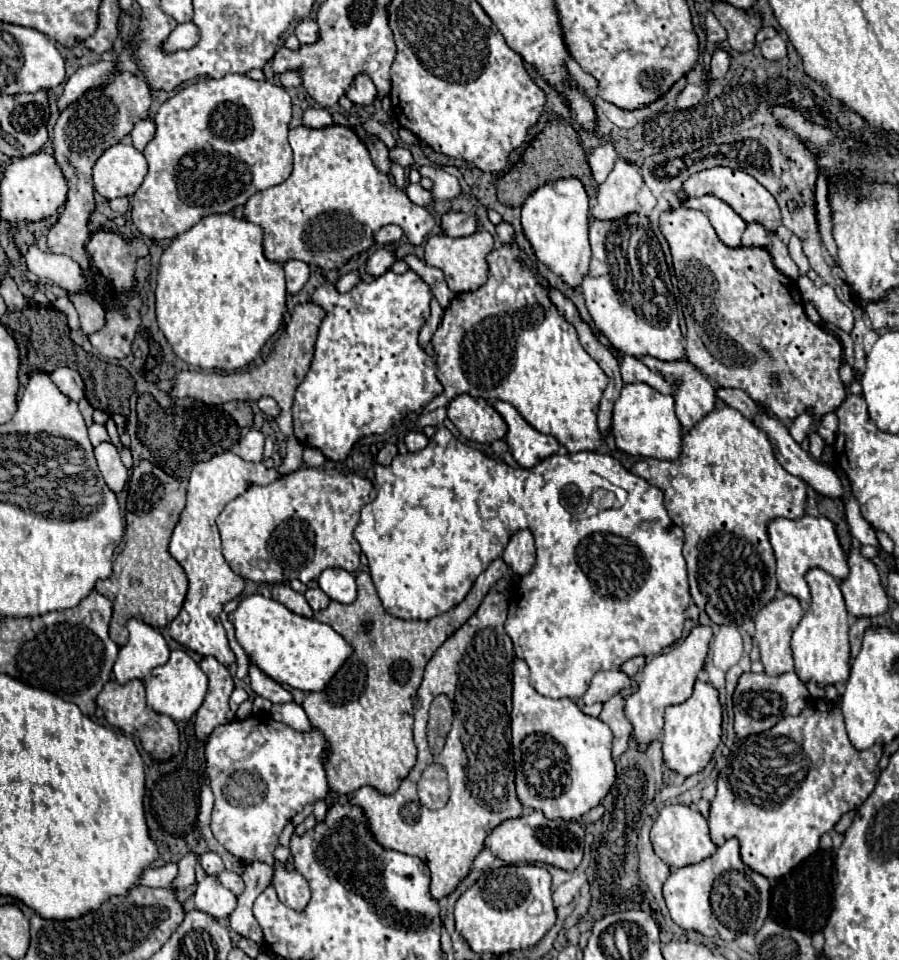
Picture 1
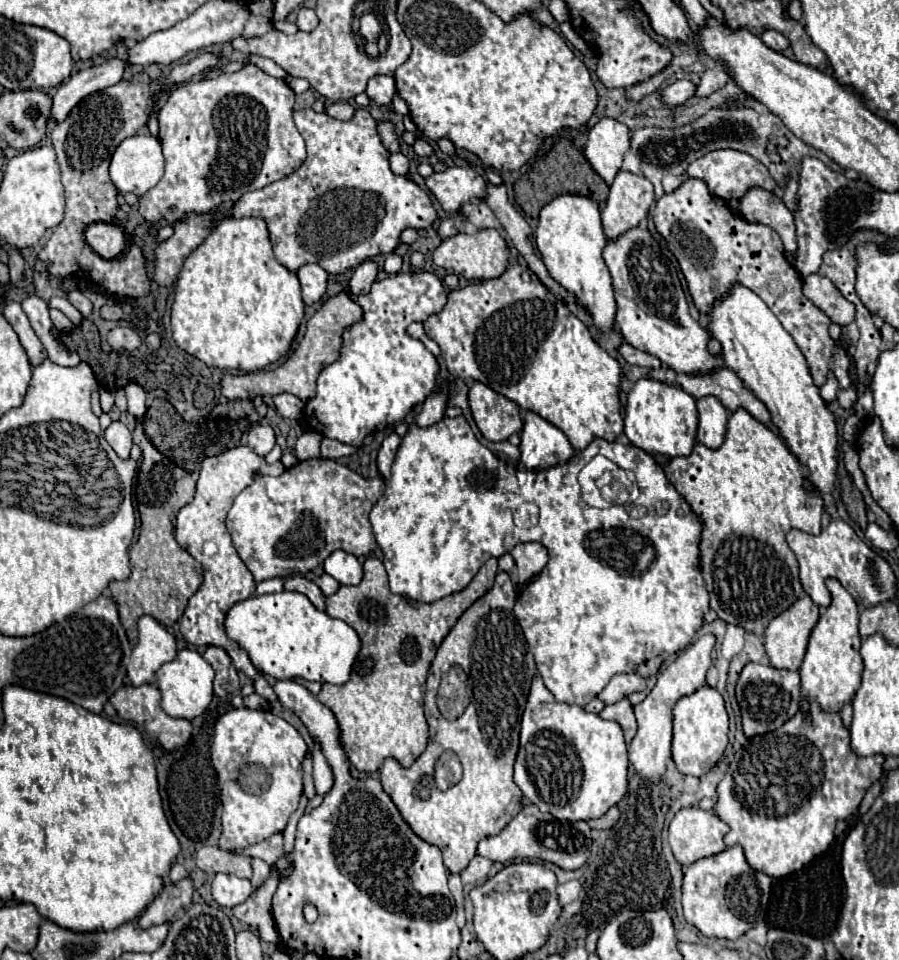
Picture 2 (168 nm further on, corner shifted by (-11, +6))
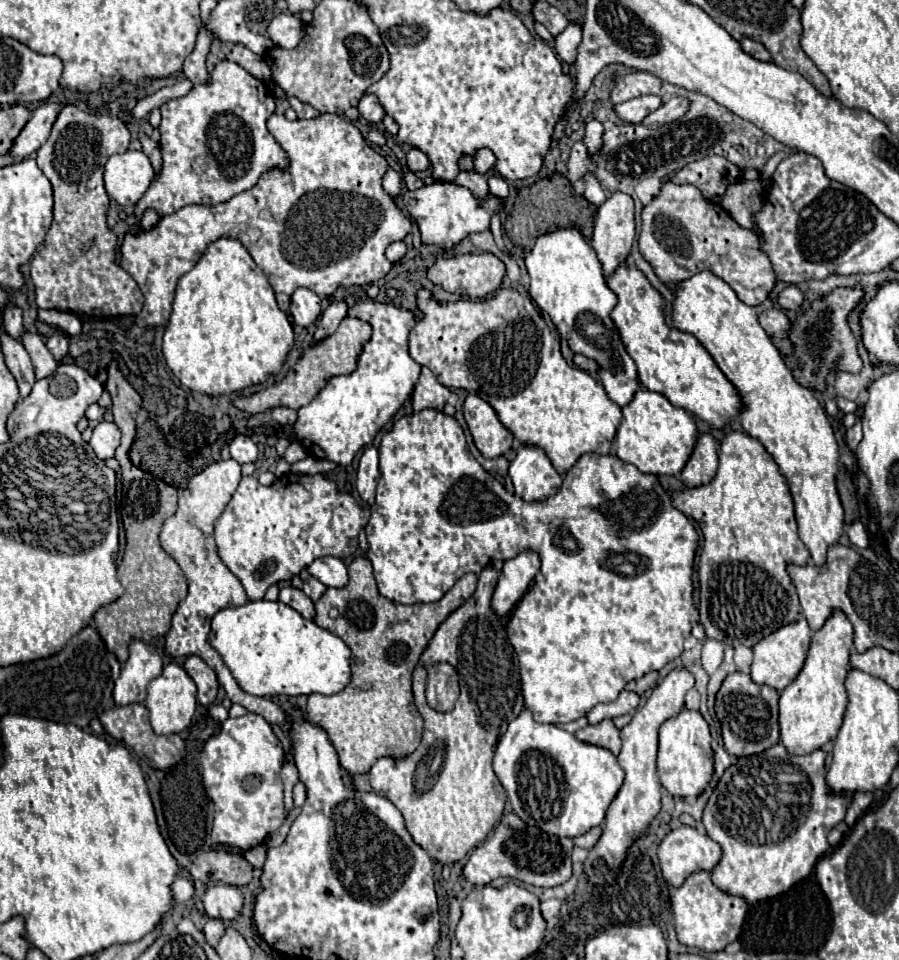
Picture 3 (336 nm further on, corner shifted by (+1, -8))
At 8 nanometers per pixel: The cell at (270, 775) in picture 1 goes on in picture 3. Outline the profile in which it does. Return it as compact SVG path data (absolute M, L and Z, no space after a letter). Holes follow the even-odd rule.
M248 712L242 718L228 718L220 734L212 736L200 754L202 782L206 794L216 806L212 846L226 844L242 852L262 844L284 822L284 794L280 766L284 748L272 726L258 714Z

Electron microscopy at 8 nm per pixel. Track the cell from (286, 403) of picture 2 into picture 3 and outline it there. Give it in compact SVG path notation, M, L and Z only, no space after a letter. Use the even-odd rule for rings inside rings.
M274 408L272 418L280 424L294 424L296 422L296 410L292 410L292 408Z

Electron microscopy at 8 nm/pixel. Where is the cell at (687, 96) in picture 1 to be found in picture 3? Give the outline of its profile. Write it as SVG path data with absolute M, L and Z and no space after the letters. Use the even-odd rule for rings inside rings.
M638 96L620 104L614 104L614 112L624 122L642 122L644 116L652 110L656 110L662 104L660 96Z

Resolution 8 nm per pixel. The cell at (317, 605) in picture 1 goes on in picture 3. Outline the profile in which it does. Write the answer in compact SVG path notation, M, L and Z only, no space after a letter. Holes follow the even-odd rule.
M308 578L306 582L304 582L304 586L302 586L302 590L304 590L304 594L306 596L310 596L314 602L326 592L326 586L320 582L320 580L316 580L316 578Z

